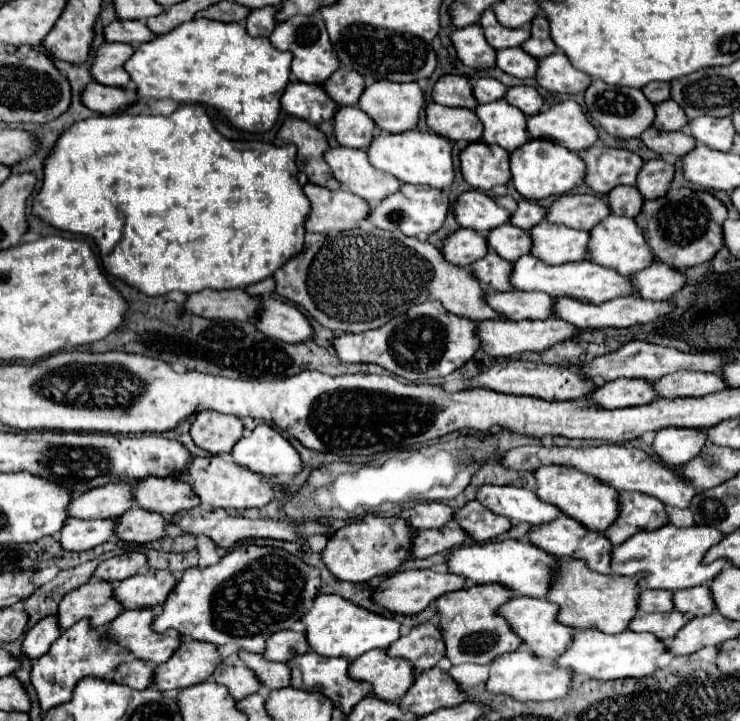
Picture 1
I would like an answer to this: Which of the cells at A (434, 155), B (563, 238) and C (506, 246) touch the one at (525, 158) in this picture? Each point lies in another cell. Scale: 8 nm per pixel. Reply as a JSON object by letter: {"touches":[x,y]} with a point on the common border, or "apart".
{"A":"apart","B":"apart","C":"apart"}

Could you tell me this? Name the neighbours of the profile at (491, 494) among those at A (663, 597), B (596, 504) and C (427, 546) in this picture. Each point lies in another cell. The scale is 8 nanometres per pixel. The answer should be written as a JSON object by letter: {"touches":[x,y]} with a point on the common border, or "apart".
{"A":"apart","B":{"touches":[548,502]},"C":"apart"}

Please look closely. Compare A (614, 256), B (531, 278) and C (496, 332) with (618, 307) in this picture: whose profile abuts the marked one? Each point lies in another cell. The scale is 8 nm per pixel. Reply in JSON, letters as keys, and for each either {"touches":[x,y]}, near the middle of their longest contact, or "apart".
{"A":"apart","B":{"touches":[591,302]},"C":{"touches":[567,322]}}

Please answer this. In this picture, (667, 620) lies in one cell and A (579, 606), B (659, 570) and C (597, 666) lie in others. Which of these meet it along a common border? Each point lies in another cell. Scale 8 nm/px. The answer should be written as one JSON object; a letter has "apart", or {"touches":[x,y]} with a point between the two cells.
{"A":{"touches":[631,620]},"B":"apart","C":{"touches":[650,632]}}

